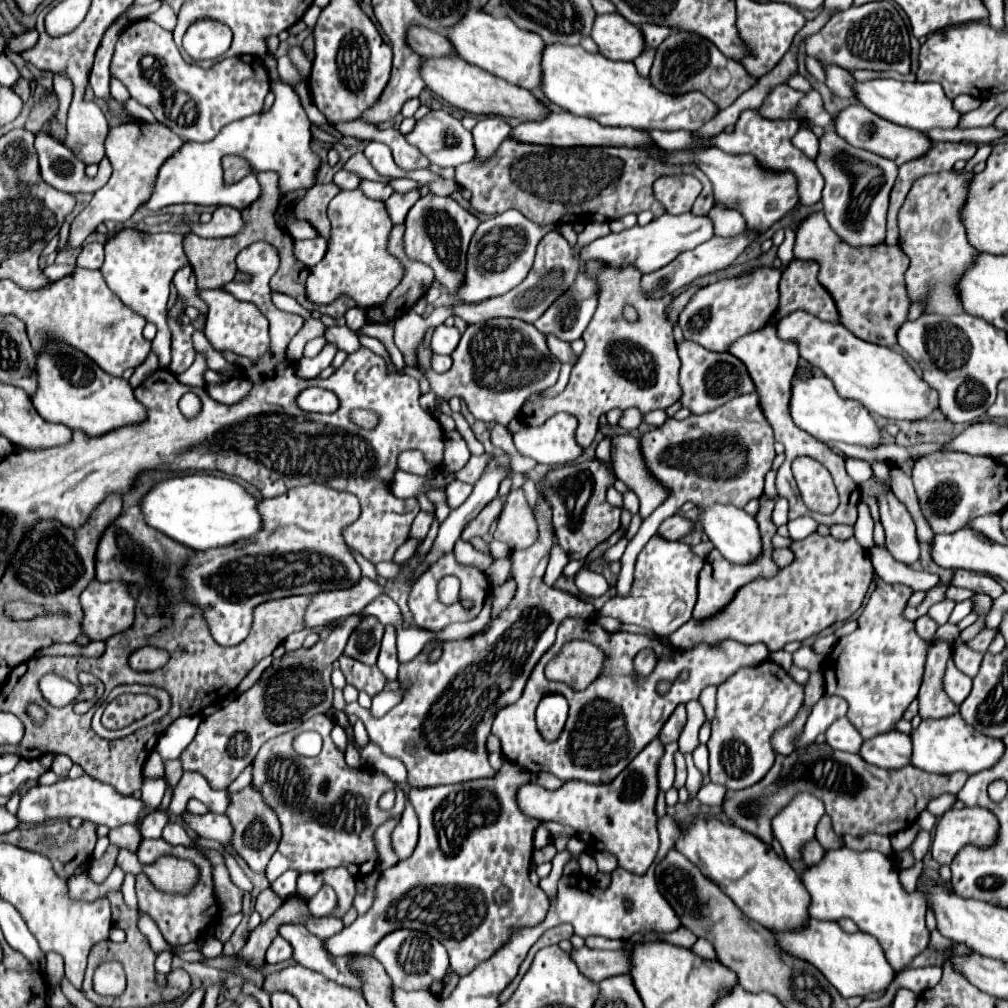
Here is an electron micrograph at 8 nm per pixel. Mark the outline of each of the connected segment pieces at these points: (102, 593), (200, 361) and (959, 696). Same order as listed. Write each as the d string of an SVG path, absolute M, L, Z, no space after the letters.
M92 580L86 590L80 594L80 606L82 606L82 634L88 636L90 642L94 640L108 640L118 632L124 632L132 626L134 622L134 608L136 608L136 598L130 594L130 588L126 582L100 582Z
M198 354L196 360L194 360L194 364L192 364L186 372L178 374L176 378L178 378L180 384L186 384L186 386L200 386L200 388L202 388L202 386L206 384L204 378L202 378L202 374L204 374L206 368L208 368L208 366L206 366L206 362L204 362L204 356Z
M950 658L946 666L946 674L944 674L944 692L950 696L954 704L962 704L968 698L970 690L972 690L972 678L962 674L954 666L954 660Z

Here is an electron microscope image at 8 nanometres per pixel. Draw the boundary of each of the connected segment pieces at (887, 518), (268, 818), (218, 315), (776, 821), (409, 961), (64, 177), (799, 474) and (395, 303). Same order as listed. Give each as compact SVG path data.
M888 482L882 484L884 492L878 494L876 500L880 510L880 522L886 534L886 548L898 562L914 564L920 558L914 520L910 512L904 508L904 504L894 496L890 484Z
M250 784L244 790L230 794L230 804L226 810L226 816L234 828L230 846L238 852L238 856L242 856L246 860L246 864L254 870L254 872L264 872L264 868L268 866L272 854L278 848L278 842L282 838L282 830L280 830L280 822L276 812L262 800L260 792Z
M202 290L200 298L208 304L206 338L210 340L214 350L230 350L248 358L258 358L268 352L268 320L264 320L264 314L254 304L236 300L234 296L228 296L222 290Z
M800 792L772 818L772 830L782 844L786 858L800 860L800 848L814 838L814 828L822 814L822 800L808 792Z
M394 930L386 934L372 950L372 956L386 968L386 974L392 978L394 988L404 988L404 990L428 990L428 984L432 980L444 978L448 970L448 952L446 948L426 932L418 930Z
M39 131L34 136L36 136L34 148L38 152L40 172L44 182L48 182L50 186L76 194L76 192L96 192L108 182L112 166L108 164L106 156L100 162L98 176L88 178L84 174L84 164L70 150L52 140L46 132Z
M796 458L792 463L792 472L800 497L812 512L832 514L838 504L836 488L828 470L812 458Z
M406 256L404 266L406 266L406 276L402 284L396 288L396 292L392 292L392 296L388 298L388 304L384 304L384 308L370 308L368 316L372 322L384 322L402 316L414 306L414 302L420 296L424 296L426 288L432 284L434 274L432 268L428 268L428 264L424 266L422 262L408 260Z

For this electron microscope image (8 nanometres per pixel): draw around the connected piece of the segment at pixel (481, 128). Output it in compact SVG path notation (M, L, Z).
M488 116L480 120L472 134L474 134L474 144L476 144L476 158L474 160L486 160L486 156L492 156L496 148L502 144L504 138L510 134L510 124L500 118L500 116Z

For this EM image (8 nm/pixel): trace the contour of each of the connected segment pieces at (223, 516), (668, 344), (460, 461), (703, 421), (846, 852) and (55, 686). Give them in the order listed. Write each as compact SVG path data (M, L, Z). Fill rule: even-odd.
M188 474L156 482L140 500L140 510L150 528L192 550L208 550L254 536L260 530L256 504L258 502L234 480L212 474Z
M588 264L588 272L600 276L600 302L592 322L586 328L586 350L578 358L572 368L568 386L558 396L544 396L542 392L534 392L522 406L520 420L526 426L542 426L548 418L558 412L568 412L578 420L576 428L576 442L582 448L588 448L594 440L594 432L598 430L598 418L612 408L638 408L640 414L648 414L652 410L666 410L674 402L680 400L682 388L678 384L678 370L680 358L676 352L676 342L672 338L672 324L668 320L668 306L674 296L664 296L660 300L650 300L640 292L640 272L634 268L624 268L624 272L612 272L612 268L604 268L604 264ZM632 306L638 312L636 322L624 320L624 308Z
M458 430L446 432L444 438L448 438L448 448L444 448L444 464L442 464L442 468L446 472L458 472L470 460L470 450L466 446L466 440L462 438L462 434Z
M744 394L736 396L734 400L726 402L724 406L706 412L706 414L692 414L686 420L668 418L660 428L648 430L640 440L640 452L644 456L644 464L652 478L668 488L668 498L650 514L648 520L640 526L638 534L632 540L640 540L646 544L660 526L662 520L668 516L674 516L680 506L686 502L693 502L696 506L708 506L714 502L722 504L734 504L738 508L744 508L750 500L758 498L764 490L764 476L772 468L774 460L774 436L772 428L768 428L768 422L764 420L764 414L760 412L760 404L756 404L756 394Z
M850 848L826 850L818 864L804 870L802 884L810 894L808 914L812 918L832 922L840 918L854 920L860 930L882 944L882 950L896 972L904 970L930 942L930 932L924 924L924 896L920 896L920 892L906 894L898 882L898 866L890 866L890 860L880 852L854 852Z
M46 674L40 678L38 688L44 696L44 700L48 704L52 704L54 708L64 708L66 704L74 702L78 696L78 686L74 686L72 682L68 682L66 678L58 676L58 674Z

